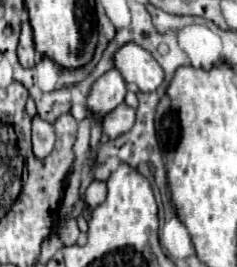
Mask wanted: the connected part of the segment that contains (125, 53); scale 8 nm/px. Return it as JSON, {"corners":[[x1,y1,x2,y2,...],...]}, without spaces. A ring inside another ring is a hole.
{"corners":[[132,42,116,52,116,68,124,80,128,84,136,84,140,92,154,92,164,82,164,70,152,54]]}

